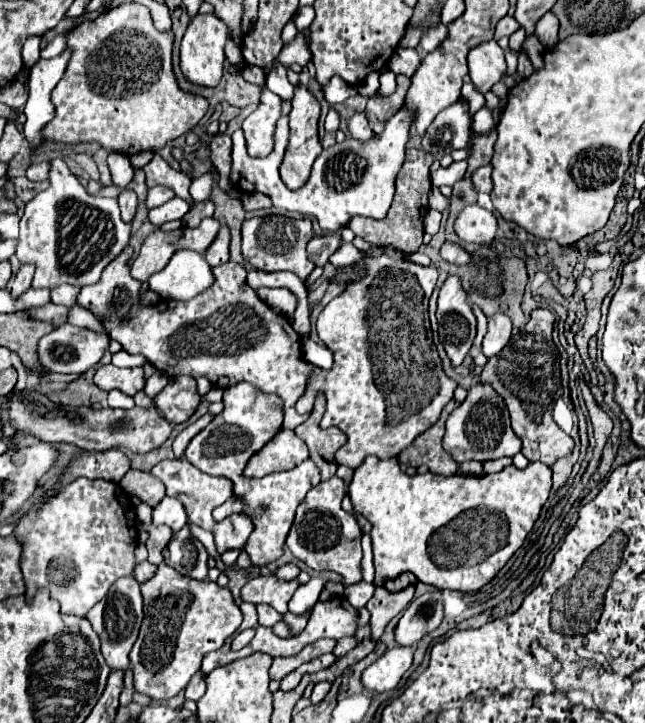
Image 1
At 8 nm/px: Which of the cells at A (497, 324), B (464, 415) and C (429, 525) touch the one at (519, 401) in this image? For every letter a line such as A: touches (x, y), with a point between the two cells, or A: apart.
A: touches (505, 345)
B: touches (509, 417)
C: touches (542, 462)

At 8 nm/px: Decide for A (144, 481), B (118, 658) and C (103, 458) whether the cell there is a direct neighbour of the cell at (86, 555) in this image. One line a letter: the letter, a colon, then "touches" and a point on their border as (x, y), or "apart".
A: touches (124, 490)
B: touches (107, 592)
C: touches (90, 478)

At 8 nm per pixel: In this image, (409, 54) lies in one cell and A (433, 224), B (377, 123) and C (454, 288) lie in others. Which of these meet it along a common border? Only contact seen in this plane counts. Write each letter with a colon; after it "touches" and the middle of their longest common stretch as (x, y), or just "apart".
A: apart
B: touches (404, 75)
C: apart

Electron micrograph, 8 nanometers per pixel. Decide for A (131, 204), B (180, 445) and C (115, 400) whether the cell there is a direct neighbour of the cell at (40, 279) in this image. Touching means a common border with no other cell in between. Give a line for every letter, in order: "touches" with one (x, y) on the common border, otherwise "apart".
A: touches (120, 212)
B: apart
C: apart

